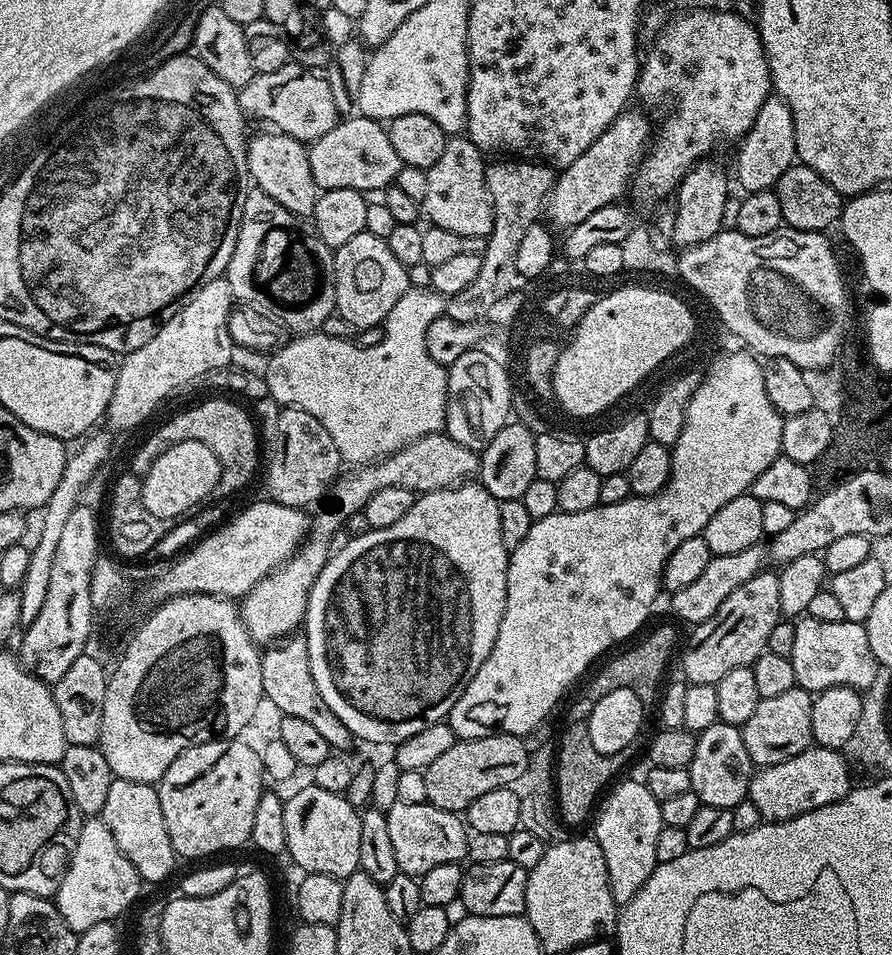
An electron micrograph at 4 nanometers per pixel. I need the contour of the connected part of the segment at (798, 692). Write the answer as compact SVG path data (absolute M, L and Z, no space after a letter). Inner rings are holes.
M802 687L791 688L774 698L759 699L753 714L742 726L746 750L753 765L777 764L802 754L802 750L813 747L811 732L811 706L813 693Z

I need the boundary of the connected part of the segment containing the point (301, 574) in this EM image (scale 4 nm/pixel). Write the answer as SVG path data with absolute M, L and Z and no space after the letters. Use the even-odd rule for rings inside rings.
M324 512L317 520L313 519L308 535L296 549L296 553L285 562L283 568L277 568L275 572L262 578L262 582L254 585L239 601L240 617L243 618L246 630L257 645L267 646L283 637L291 636L303 625L304 615L308 609L308 595L313 582L328 560L330 549L333 547L332 531L339 524L339 518L332 512Z

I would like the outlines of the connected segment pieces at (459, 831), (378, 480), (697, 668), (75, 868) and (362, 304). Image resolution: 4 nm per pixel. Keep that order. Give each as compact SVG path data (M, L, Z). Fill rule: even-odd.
M399 802L386 811L390 826L390 842L394 846L394 858L400 872L419 878L426 870L443 864L460 864L468 860L469 829L457 813L438 810L430 803Z
M441 430L410 442L405 448L391 452L389 456L374 464L356 466L345 471L334 484L336 504L342 515L352 516L355 512L357 515L363 509L364 503L378 490L386 490L386 486L406 486L406 490L423 494L439 488L454 488L457 484L475 477L477 472L477 453L454 442L454 438L450 438L447 432Z
M762 570L750 582L742 582L734 594L729 594L726 602L714 610L706 622L695 625L691 629L692 637L688 645L682 648L686 662L678 662L682 674L690 674L688 684L717 684L726 678L730 670L749 667L766 651L770 642L770 634L774 626L781 622L778 606L778 575L775 571Z
M88 818L81 823L78 846L58 886L54 903L62 918L78 934L99 923L115 921L140 896L142 881L134 866L124 857L110 826L103 818Z
M364 231L354 234L346 246L335 249L336 270L336 312L348 324L356 328L376 328L383 325L384 320L394 310L394 302L402 298L410 290L408 269L394 254L390 254L387 240Z

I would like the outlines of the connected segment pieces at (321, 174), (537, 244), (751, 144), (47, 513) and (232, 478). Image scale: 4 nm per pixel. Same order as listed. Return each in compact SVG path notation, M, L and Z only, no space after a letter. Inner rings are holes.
M359 114L341 119L330 134L311 141L308 157L310 174L314 174L314 182L320 190L349 188L365 194L379 193L395 181L402 167L394 146L390 146L387 127L379 120Z
M523 158L497 160L500 160L497 164L489 163L484 170L488 197L492 199L492 233L486 238L488 245L482 248L482 270L478 270L478 278L474 278L466 290L458 290L458 294L447 297L446 315L454 318L454 322L483 321L498 298L523 289L527 280L542 275L552 264L552 236L542 217L554 183L553 169Z
M770 94L754 118L754 126L739 141L736 152L736 180L745 193L767 192L782 178L785 170L797 159L794 118L788 104L780 96Z
M92 434L83 441L77 452L73 451L68 458L68 465L62 474L62 482L54 489L54 494L44 503L42 515L44 521L40 524L40 533L36 536L36 545L33 543L30 548L30 566L26 570L26 578L18 589L20 594L20 622L27 626L38 618L42 611L42 606L46 602L46 594L50 587L50 570L54 566L54 550L58 550L58 541L62 539L62 530L66 526L66 521L70 519L70 514L81 503L80 495L84 492L84 487L96 476L96 471L108 460L108 455L112 452L112 440L108 436L96 436Z
M204 400L201 404L196 404L193 408L184 408L177 416L172 416L161 428L156 428L140 445L136 448L136 453L132 456L132 472L124 472L112 484L112 497L108 500L108 528L106 524L106 536L112 539L112 544L116 547L116 552L121 557L128 558L128 516L149 516L150 510L142 502L142 480L144 475L154 466L154 462L163 452L170 450L178 442L202 442L214 450L214 454L220 463L220 480L216 483L216 492L219 495L228 496L231 492L236 492L239 488L244 488L252 480L252 475L256 472L256 463L260 460L260 448L256 445L256 428L252 425L252 420L248 417L248 412L240 404L235 404L232 400Z

